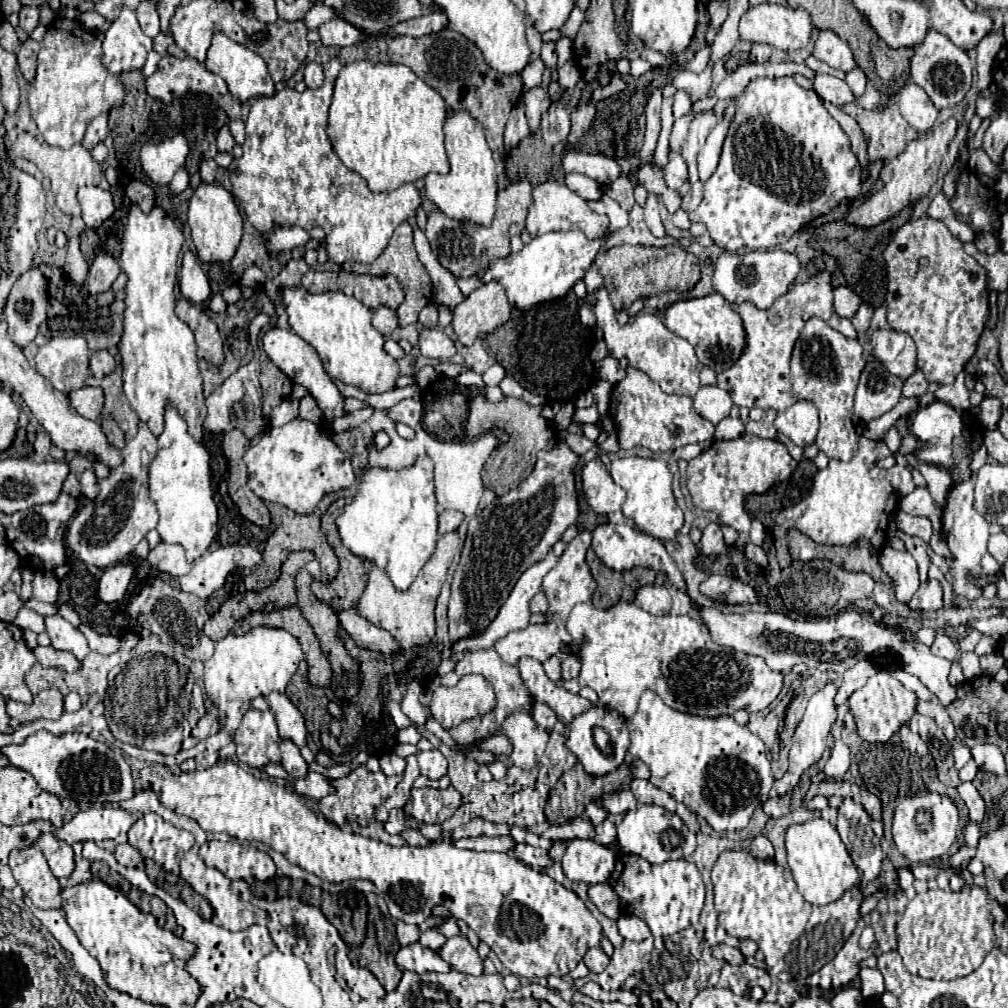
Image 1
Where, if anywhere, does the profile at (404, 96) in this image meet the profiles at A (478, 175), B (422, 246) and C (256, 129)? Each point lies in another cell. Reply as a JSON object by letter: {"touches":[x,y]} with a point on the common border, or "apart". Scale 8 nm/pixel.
{"A":{"touches":[445,152]},"B":"apart","C":{"touches":[338,155]}}

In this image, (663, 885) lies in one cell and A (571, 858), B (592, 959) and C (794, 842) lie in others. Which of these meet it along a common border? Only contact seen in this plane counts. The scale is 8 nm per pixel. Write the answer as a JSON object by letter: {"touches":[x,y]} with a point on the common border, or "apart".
{"A":{"touches":[613,869]},"B":"apart","C":"apart"}

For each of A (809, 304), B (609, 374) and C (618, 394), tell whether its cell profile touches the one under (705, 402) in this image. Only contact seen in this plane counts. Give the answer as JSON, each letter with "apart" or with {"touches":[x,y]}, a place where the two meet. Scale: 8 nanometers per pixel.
{"A":{"touches":[725,391]},"B":{"touches":[697,391]},"C":{"touches":[701,415]}}

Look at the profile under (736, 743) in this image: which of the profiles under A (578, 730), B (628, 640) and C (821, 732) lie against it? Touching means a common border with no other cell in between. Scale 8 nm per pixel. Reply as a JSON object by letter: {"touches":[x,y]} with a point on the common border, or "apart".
{"A":{"touches":[627,728]},"B":{"touches":[673,707]},"C":{"touches":[770,788]}}

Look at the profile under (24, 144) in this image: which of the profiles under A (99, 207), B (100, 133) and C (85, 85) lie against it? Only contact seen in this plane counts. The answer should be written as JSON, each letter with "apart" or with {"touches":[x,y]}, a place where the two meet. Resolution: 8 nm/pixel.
{"A":{"touches":[79,188]},"B":{"touches":[85,147]},"C":{"touches":[63,147]}}

